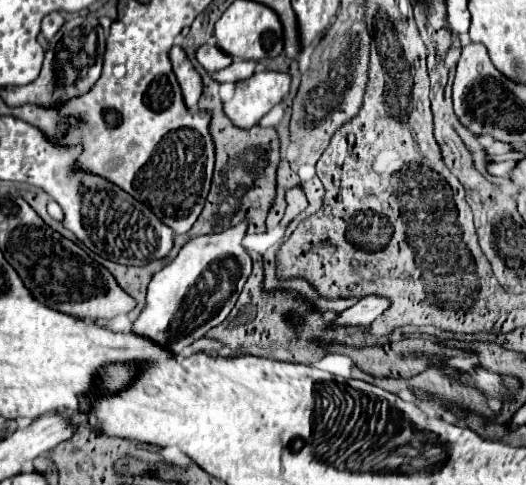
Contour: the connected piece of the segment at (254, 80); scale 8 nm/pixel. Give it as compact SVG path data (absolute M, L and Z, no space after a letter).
M256 69L250 79L238 81L234 97L224 101L224 115L234 127L254 127L290 89L290 75L268 69Z

